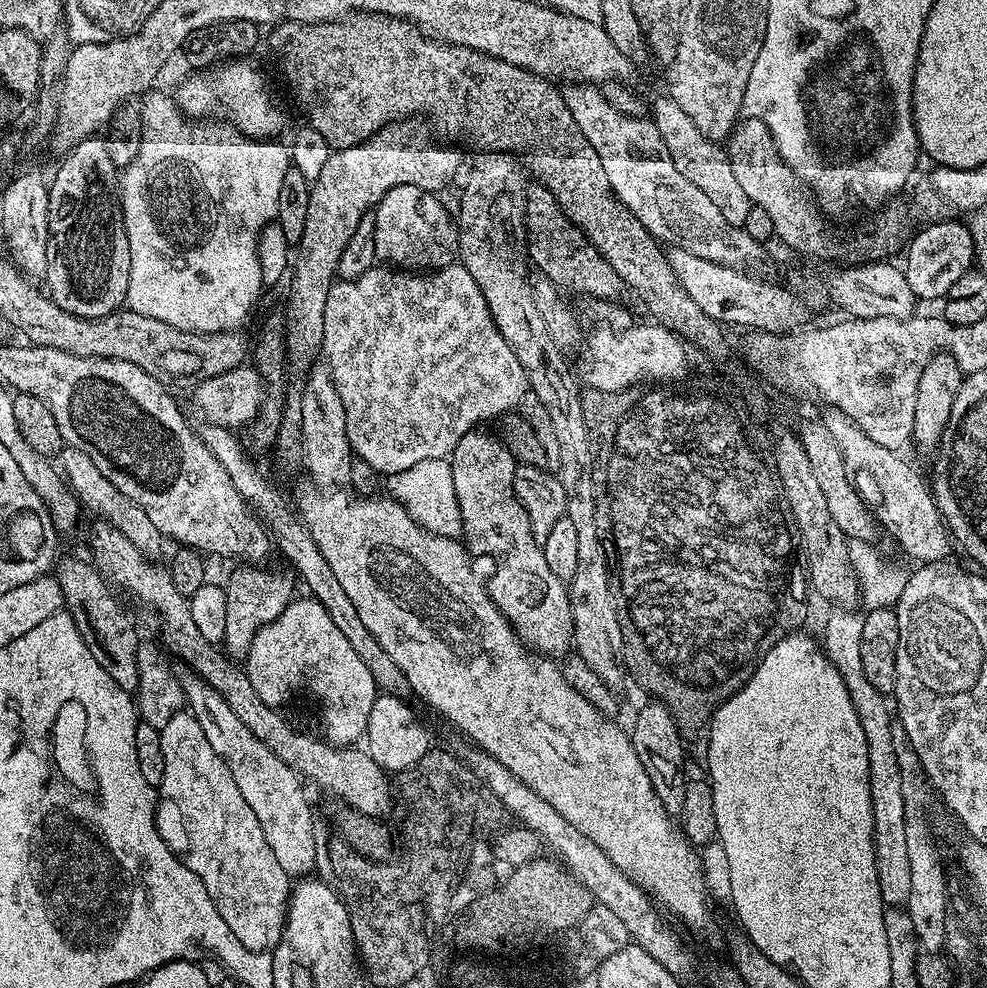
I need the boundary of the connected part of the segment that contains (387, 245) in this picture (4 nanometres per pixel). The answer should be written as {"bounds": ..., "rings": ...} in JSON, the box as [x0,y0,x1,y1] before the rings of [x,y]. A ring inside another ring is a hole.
{"bounds":[374,186,460,270],"rings":[[[394,186],[374,209],[376,259],[400,270],[439,270],[448,268],[460,251],[458,224],[444,209],[439,195],[418,190],[418,186]]]}

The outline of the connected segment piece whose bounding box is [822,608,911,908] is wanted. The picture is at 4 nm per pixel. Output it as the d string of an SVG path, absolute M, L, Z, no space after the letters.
M833 609L826 620L822 648L828 660L842 674L844 685L862 723L863 734L866 735L867 753L870 757L871 810L874 814L875 864L878 870L879 892L885 907L900 908L905 905L911 889L902 778L895 754L896 745L891 730L894 718L889 701L868 682L866 674L859 667L858 649L861 644L862 619L859 613L851 609Z

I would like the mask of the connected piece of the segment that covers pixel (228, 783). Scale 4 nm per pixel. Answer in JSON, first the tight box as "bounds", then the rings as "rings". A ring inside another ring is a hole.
{"bounds":[159,710,290,954],"rings":[[[182,710],[178,714],[174,714],[174,718],[170,718],[170,722],[166,722],[166,726],[160,729],[160,737],[162,738],[162,762],[164,763],[164,773],[162,774],[162,782],[159,791],[164,792],[170,799],[176,803],[176,808],[180,811],[180,816],[184,819],[184,824],[188,827],[188,856],[186,855],[186,863],[190,870],[194,870],[198,874],[198,878],[202,882],[202,886],[206,886],[206,894],[210,894],[210,898],[214,902],[214,906],[218,910],[218,914],[222,914],[222,922],[226,922],[226,926],[230,926],[230,934],[238,938],[242,946],[246,946],[247,950],[254,950],[261,954],[271,953],[275,948],[280,935],[284,929],[284,918],[288,914],[288,898],[290,895],[290,877],[287,872],[282,870],[278,864],[278,859],[274,858],[274,851],[270,850],[267,845],[266,837],[262,832],[261,823],[254,816],[254,811],[250,810],[250,806],[246,804],[242,793],[238,790],[237,783],[231,777],[230,770],[227,768],[226,762],[222,757],[214,752],[213,747],[206,742],[206,736],[202,732],[202,727],[192,716],[188,710]]]}

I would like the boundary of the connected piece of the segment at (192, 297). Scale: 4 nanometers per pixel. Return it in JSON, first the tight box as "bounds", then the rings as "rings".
{"bounds":[118,95,290,332],"rings":[[[149,95],[143,101],[145,104],[142,104],[144,129],[138,158],[134,158],[134,162],[130,162],[130,166],[118,176],[120,209],[124,215],[126,242],[130,242],[130,282],[126,304],[133,312],[146,314],[146,318],[158,318],[158,322],[166,322],[166,326],[174,326],[183,332],[235,332],[241,327],[239,324],[251,314],[252,307],[264,288],[257,248],[260,232],[276,219],[282,178],[286,178],[286,170],[290,166],[289,149],[284,144],[276,144],[280,142],[272,138],[254,140],[251,136],[243,136],[224,122],[193,122],[180,111],[171,95],[156,95]]]}

